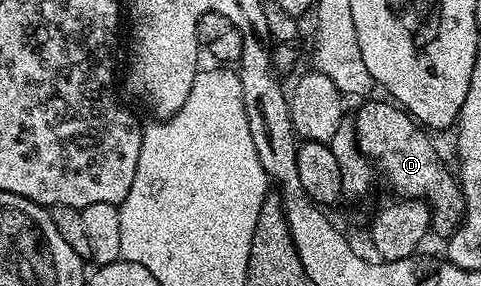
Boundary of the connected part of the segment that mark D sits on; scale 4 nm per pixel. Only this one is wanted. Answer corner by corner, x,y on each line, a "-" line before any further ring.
384,98
365,103
357,111
355,134
357,147
368,157
376,170
389,182
394,196
401,199
423,199
429,204
433,221
432,234
448,237
465,219
465,198
458,180
445,168
437,147
432,143
430,132
422,127
408,111

